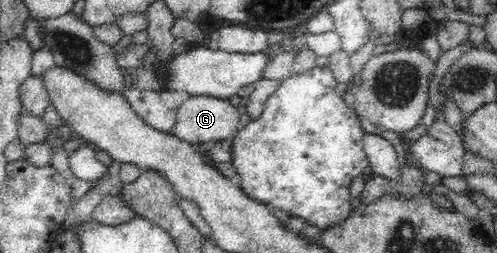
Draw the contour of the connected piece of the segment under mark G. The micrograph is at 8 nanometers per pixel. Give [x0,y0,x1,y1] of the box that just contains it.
[168,96,241,145]

